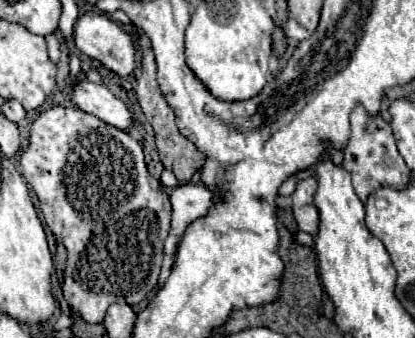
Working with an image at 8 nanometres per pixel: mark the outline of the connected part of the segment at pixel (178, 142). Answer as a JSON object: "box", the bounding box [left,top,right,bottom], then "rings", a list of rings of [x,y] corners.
{"box":[133,26,205,182],"rings":[[[133,26],[133,30],[139,34],[137,38],[137,44],[139,44],[139,50],[141,50],[141,76],[137,80],[137,100],[139,100],[139,106],[143,108],[145,116],[151,118],[151,126],[155,130],[155,138],[157,138],[157,152],[159,152],[159,158],[161,162],[165,164],[165,168],[171,168],[171,172],[177,176],[179,182],[189,182],[191,176],[203,166],[205,162],[205,156],[185,138],[179,134],[177,126],[175,126],[175,114],[173,110],[169,108],[169,104],[165,102],[165,96],[161,94],[159,86],[157,86],[157,66],[155,66],[155,56],[153,56],[153,48],[151,48],[151,42],[147,38],[145,32],[141,32],[137,26]]]}

